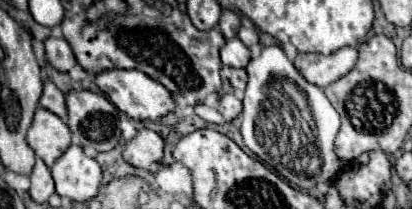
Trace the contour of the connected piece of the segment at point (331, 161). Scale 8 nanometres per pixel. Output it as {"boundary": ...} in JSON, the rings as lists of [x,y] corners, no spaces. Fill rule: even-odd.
{"boundary":[[[265,46],[257,58],[249,60],[245,72],[249,76],[243,98],[243,114],[241,114],[243,116],[241,134],[245,146],[261,162],[277,170],[277,174],[283,176],[291,186],[299,186],[301,190],[309,190],[315,184],[333,178],[339,170],[339,158],[335,156],[333,140],[339,132],[341,122],[325,92],[319,86],[307,82],[279,46]]]}

